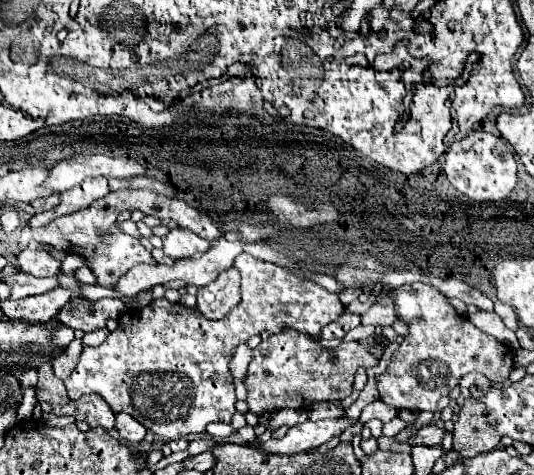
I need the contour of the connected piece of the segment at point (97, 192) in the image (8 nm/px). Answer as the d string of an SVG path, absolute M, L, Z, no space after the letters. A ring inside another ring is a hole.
M98 176L98 178L86 178L82 184L74 186L72 190L66 190L60 194L60 204L54 206L52 210L46 210L42 214L36 214L30 218L30 226L44 226L48 222L52 222L54 218L58 216L64 216L64 214L72 214L72 212L78 212L86 206L90 206L94 200L106 196L110 192L108 188L108 180Z

